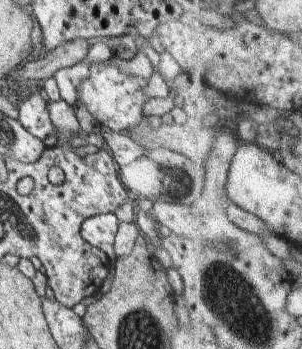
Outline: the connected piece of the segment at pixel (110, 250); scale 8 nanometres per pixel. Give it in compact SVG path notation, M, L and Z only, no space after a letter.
M114 213L95 215L88 218L81 225L82 239L104 251L107 257L114 261L117 256L113 245L119 222Z

